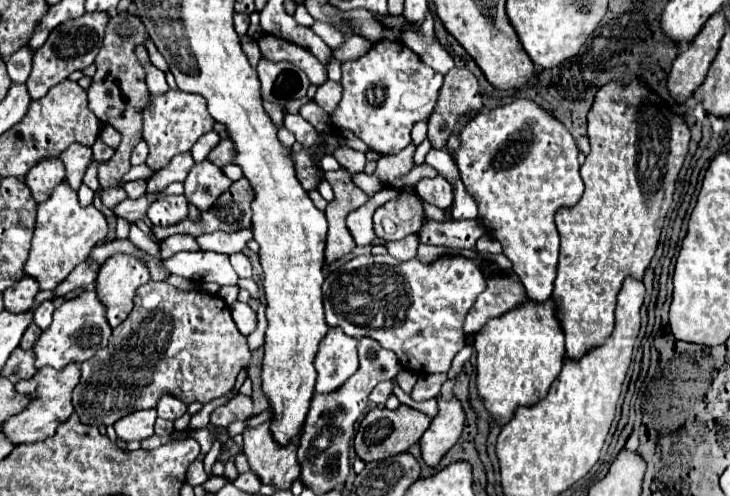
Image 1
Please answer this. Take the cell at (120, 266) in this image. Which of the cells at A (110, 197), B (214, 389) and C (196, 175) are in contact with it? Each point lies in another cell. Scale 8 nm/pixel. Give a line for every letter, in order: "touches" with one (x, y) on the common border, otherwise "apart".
A: apart
B: touches (133, 305)
C: apart

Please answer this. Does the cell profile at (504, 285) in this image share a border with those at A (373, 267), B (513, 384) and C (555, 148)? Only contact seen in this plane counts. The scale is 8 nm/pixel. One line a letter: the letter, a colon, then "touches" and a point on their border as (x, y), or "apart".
A: touches (472, 307)
B: touches (501, 316)
C: touches (523, 285)

